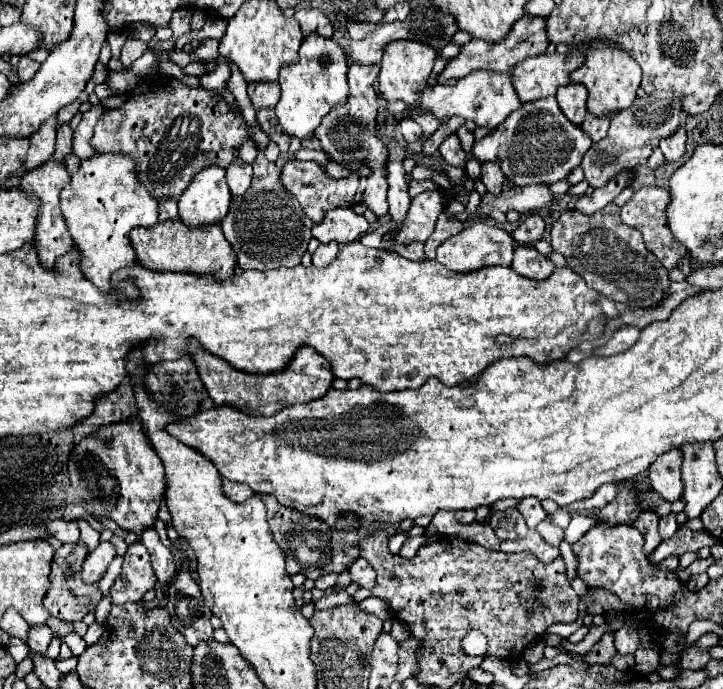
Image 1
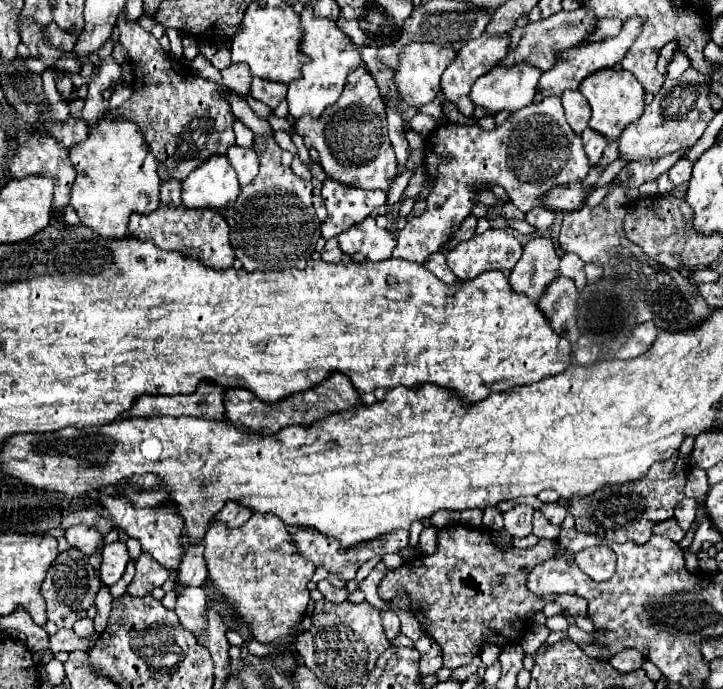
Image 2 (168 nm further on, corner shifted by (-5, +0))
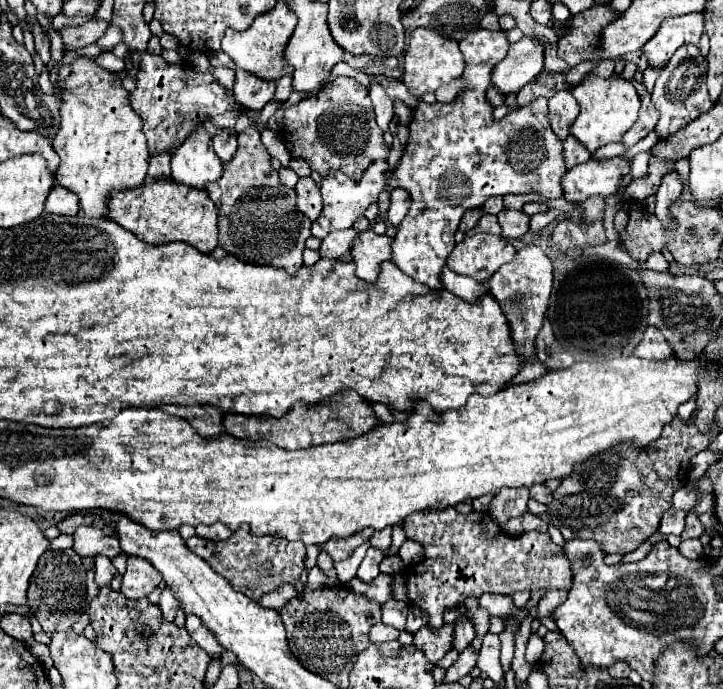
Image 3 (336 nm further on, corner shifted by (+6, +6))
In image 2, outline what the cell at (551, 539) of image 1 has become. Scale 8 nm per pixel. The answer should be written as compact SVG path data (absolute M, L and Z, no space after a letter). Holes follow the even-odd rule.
M549 502L549 504L543 504L541 506L541 512L543 512L543 516L549 520L549 522L553 522L553 524L561 524L563 522L563 518L567 516L567 508L565 506L561 506L561 504L557 504L557 502Z

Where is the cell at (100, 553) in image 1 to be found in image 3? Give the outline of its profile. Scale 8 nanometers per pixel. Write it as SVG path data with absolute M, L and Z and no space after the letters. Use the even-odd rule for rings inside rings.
M96 556L94 558L94 572L96 572L96 584L106 586L112 576L116 574L116 568L108 556Z

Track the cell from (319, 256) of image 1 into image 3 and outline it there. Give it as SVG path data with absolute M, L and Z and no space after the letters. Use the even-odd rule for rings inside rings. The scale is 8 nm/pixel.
M342 230L342 232L332 232L322 240L322 246L318 254L322 258L340 258L350 250L350 244L354 240L354 230Z

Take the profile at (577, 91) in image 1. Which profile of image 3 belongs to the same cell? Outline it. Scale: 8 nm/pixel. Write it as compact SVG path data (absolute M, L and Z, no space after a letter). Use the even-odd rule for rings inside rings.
M558 90L548 100L548 108L550 108L550 126L552 126L554 134L564 140L568 136L572 122L578 116L576 98L572 98L572 92L568 92L568 90Z

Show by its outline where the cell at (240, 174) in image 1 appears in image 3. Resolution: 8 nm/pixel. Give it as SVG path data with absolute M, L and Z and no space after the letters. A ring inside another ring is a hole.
M220 130L214 138L212 138L212 144L214 144L214 152L218 154L218 158L222 162L230 162L236 154L236 132L232 130Z

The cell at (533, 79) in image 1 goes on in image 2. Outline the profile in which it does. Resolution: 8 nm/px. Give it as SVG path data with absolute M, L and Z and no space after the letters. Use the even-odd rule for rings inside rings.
M639 16L629 18L629 20L623 22L621 34L615 36L615 38L605 38L605 40L593 42L593 44L589 44L589 46L571 48L571 50L567 50L567 52L561 52L561 54L557 56L555 68L543 72L543 76L541 76L541 80L539 80L539 92L537 92L537 96L535 96L535 102L541 102L545 96L561 96L563 90L577 90L579 84L581 84L587 76L591 76L593 72L599 72L599 70L605 70L605 68L613 68L615 64L619 64L619 62L627 56L631 44L639 38L639 32L641 32L641 28L643 28L643 22L645 22L645 18L639 18Z

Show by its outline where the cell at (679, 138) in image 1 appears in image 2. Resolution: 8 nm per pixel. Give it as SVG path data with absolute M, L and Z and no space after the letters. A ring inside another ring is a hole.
M687 158L679 160L679 164L675 164L667 174L669 174L669 180L673 182L673 186L681 186L681 184L687 184L691 180L691 162Z

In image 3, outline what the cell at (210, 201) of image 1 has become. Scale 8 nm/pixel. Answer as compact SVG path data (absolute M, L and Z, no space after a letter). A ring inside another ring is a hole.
M204 128L192 132L172 154L172 182L206 188L208 182L216 182L224 172L224 166L212 150L212 140Z

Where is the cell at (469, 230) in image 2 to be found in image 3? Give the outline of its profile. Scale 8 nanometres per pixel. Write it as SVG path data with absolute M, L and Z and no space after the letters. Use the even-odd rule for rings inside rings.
M480 208L466 210L466 212L464 212L464 218L460 220L460 226L458 226L458 230L462 230L462 232L468 232L468 230L472 230L472 228L478 224L480 216L482 216L482 210L480 210Z

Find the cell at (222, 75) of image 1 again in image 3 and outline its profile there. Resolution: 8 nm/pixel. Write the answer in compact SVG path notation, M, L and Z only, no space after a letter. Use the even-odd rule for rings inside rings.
M256 128L238 134L238 152L224 164L220 180L206 186L218 208L218 246L238 260L250 264L284 266L290 274L302 266L304 242L310 236L310 218L296 206L296 190L280 182L278 170L270 164L270 154Z

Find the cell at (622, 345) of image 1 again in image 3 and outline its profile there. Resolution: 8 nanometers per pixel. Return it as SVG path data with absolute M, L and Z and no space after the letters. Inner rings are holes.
M646 326L646 330L642 334L642 340L634 348L632 354L640 356L640 358L654 358L654 360L658 360L658 358L672 356L674 350L668 346L666 338L662 336L662 332L656 326Z

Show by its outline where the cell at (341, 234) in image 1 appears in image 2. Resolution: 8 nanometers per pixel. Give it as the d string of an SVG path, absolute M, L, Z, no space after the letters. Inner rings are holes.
M375 218L363 220L363 224L357 224L355 228L349 228L347 232L341 232L337 236L341 250L353 260L353 262L381 262L391 258L391 252L395 248L395 234L389 230L381 230L375 224Z

